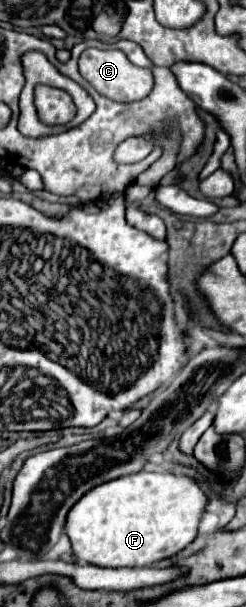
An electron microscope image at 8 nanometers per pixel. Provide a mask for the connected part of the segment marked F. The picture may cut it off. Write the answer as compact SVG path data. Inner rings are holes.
M139 472L97 486L69 512L67 534L77 560L105 568L149 566L181 552L199 534L209 496L197 480L177 474Z

